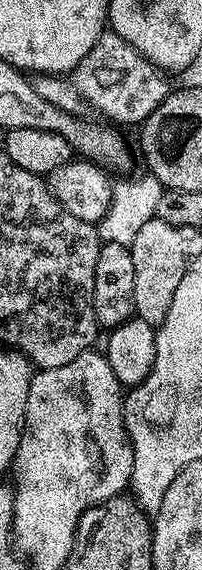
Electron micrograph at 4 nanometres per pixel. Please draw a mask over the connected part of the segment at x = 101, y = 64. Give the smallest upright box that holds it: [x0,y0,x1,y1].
[71,28,171,127]

